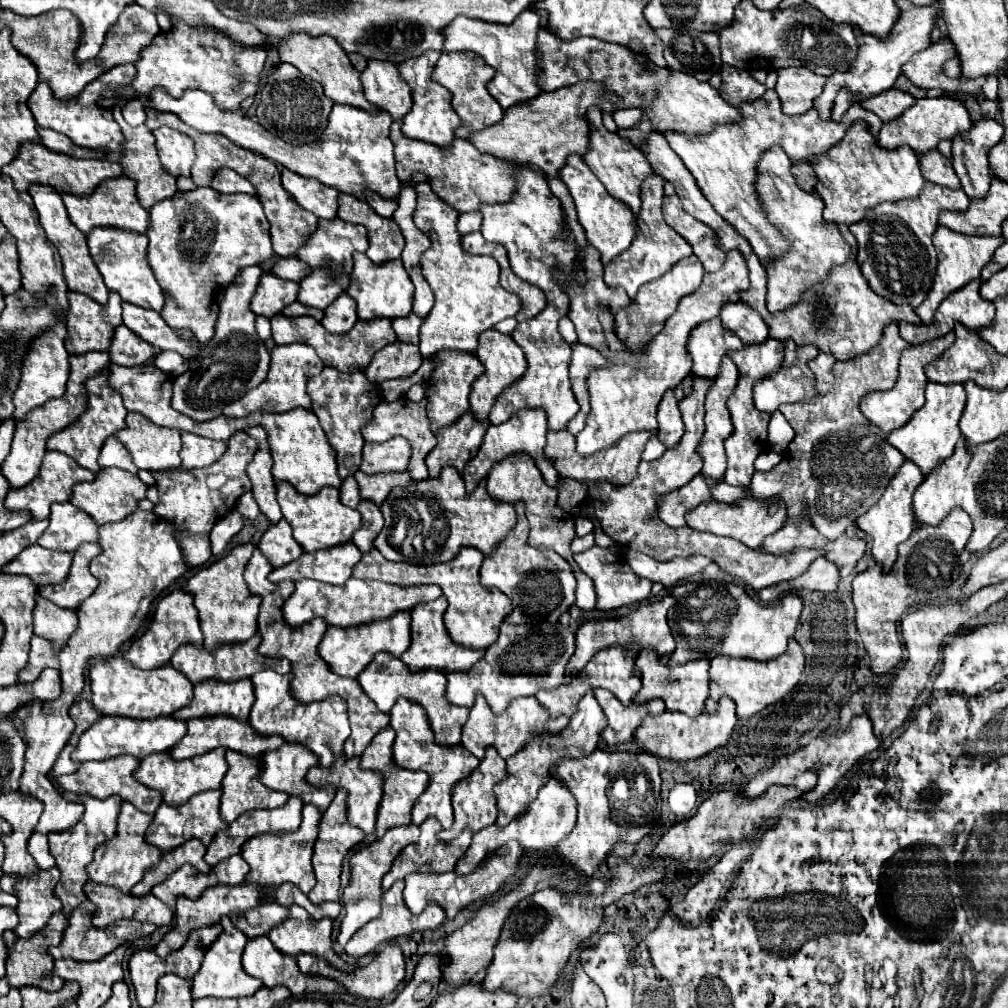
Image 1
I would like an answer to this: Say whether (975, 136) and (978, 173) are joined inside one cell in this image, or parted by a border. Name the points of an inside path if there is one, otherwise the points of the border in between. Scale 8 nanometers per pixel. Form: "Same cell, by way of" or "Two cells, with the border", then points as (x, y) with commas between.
Same cell, by way of (976, 150)

